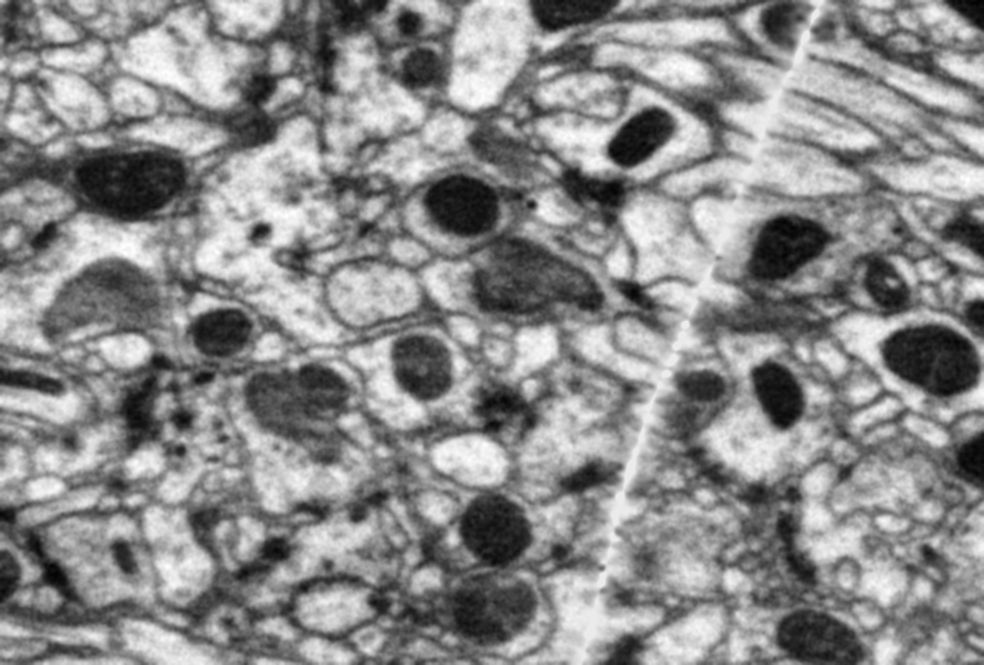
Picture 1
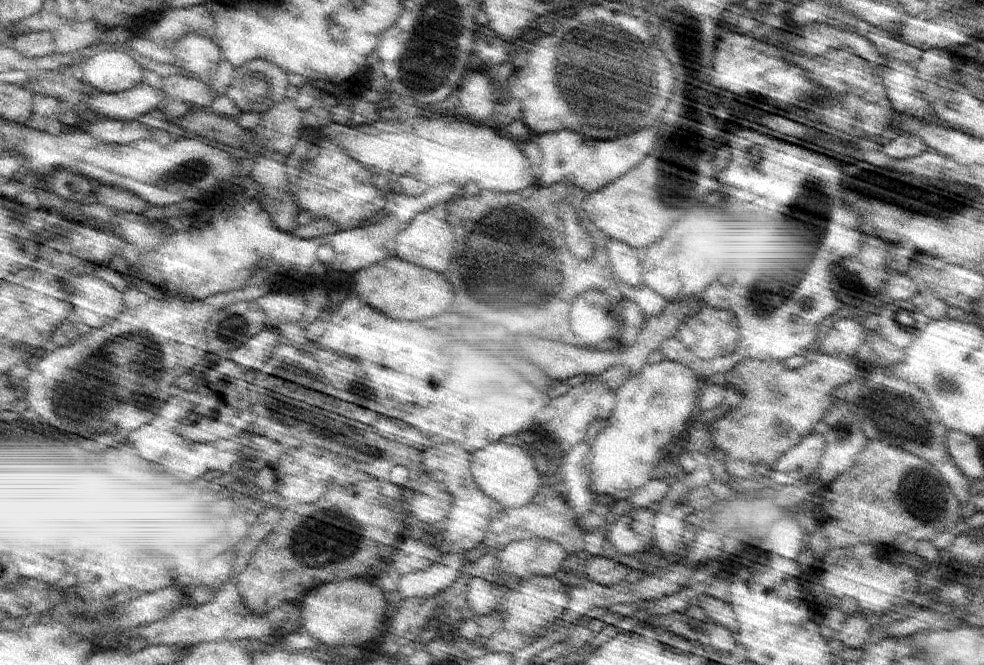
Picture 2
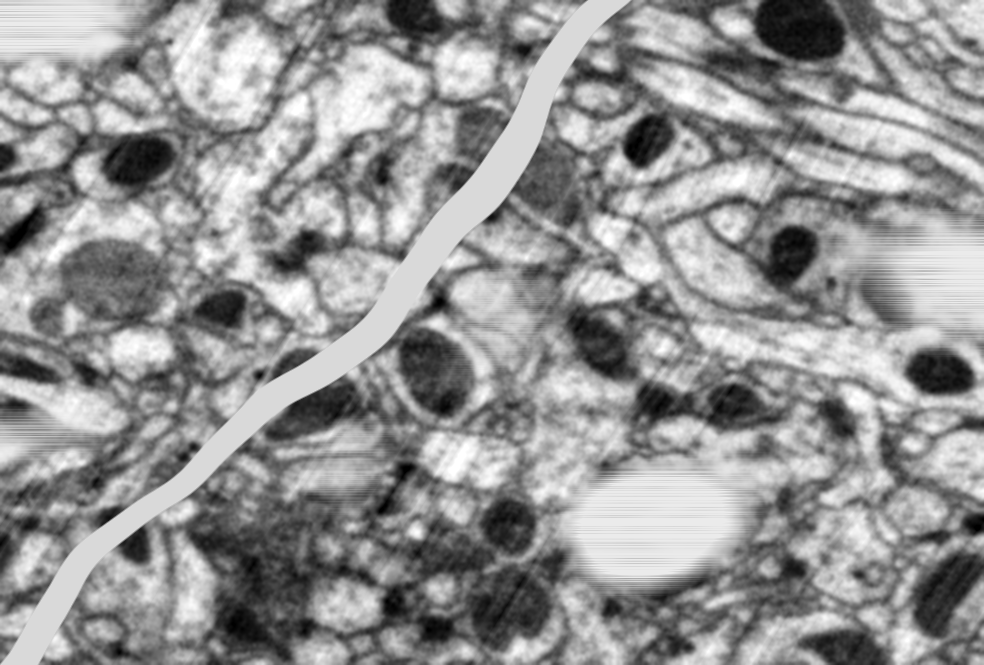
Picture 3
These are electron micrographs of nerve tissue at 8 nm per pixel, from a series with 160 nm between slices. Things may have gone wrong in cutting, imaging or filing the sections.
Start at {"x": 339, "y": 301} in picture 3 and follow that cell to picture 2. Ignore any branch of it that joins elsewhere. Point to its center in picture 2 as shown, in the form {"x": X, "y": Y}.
{"x": 405, "y": 292}

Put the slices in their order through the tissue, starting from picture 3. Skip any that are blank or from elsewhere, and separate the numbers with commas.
3, 1, 2

